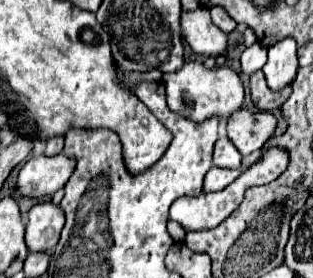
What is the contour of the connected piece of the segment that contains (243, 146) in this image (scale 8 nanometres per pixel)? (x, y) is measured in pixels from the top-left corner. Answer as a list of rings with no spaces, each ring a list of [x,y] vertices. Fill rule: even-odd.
[[[239,109],[227,121],[227,135],[237,151],[245,157],[259,151],[271,137],[277,127],[277,119],[273,113],[257,111],[251,113],[247,109]]]

